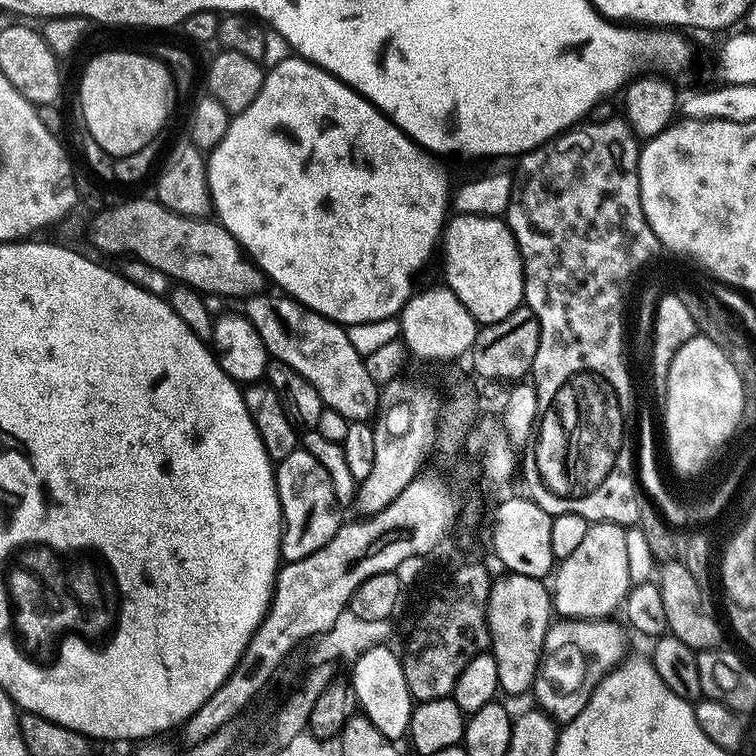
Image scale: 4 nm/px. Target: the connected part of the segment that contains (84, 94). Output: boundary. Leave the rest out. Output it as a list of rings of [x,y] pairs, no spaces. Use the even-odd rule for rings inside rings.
[[[104,52],[94,57],[80,76],[80,112],[84,115],[84,128],[113,158],[134,154],[155,141],[172,112],[172,74],[163,60],[152,56]]]

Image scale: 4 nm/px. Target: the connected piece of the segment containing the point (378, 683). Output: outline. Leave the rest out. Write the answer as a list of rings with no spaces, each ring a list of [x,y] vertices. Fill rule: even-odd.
[[[380,643],[354,661],[350,671],[350,692],[355,703],[356,700],[360,703],[359,711],[362,715],[370,718],[370,722],[374,722],[374,726],[378,726],[386,738],[400,742],[400,739],[403,741],[407,737],[414,701],[408,693],[401,657],[395,656],[388,646],[387,643]]]

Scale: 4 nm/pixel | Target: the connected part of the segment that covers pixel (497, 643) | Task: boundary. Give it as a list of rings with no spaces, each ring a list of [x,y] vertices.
[[[503,573],[489,585],[487,622],[491,655],[498,668],[499,689],[508,694],[525,694],[531,689],[540,664],[542,646],[552,623],[549,587],[529,575]]]

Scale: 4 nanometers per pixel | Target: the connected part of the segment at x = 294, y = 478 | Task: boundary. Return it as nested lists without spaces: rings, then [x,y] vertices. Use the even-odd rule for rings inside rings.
[[[303,446],[296,447],[290,458],[279,460],[274,471],[282,521],[280,554],[285,561],[301,560],[314,554],[314,550],[322,550],[334,538],[342,523],[342,505],[334,498],[330,474]]]

